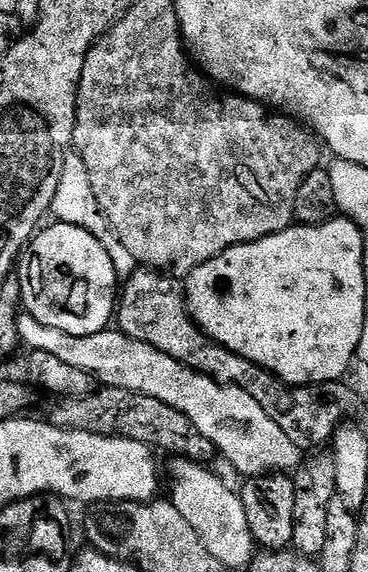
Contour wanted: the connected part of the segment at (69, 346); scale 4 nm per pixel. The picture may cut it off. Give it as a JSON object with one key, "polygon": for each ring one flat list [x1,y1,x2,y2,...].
{"polygon":[[28,315,19,316,16,320,18,339,25,347,27,344,30,352,52,354,68,366,84,370,84,374,92,374,99,385,132,390,148,398,156,398,156,402,164,402,164,406,172,406,172,410,180,410,180,414,184,414,184,418,188,418,188,422,192,422,192,426,212,442,215,453,223,456,242,478,290,474,301,465,303,449,298,448,296,442,292,442,276,422,272,422,272,418,268,418,252,394,244,394,244,390,231,384,216,382,211,376,200,374,120,331,77,336,64,334,64,330,52,330,52,326,44,326]]}

